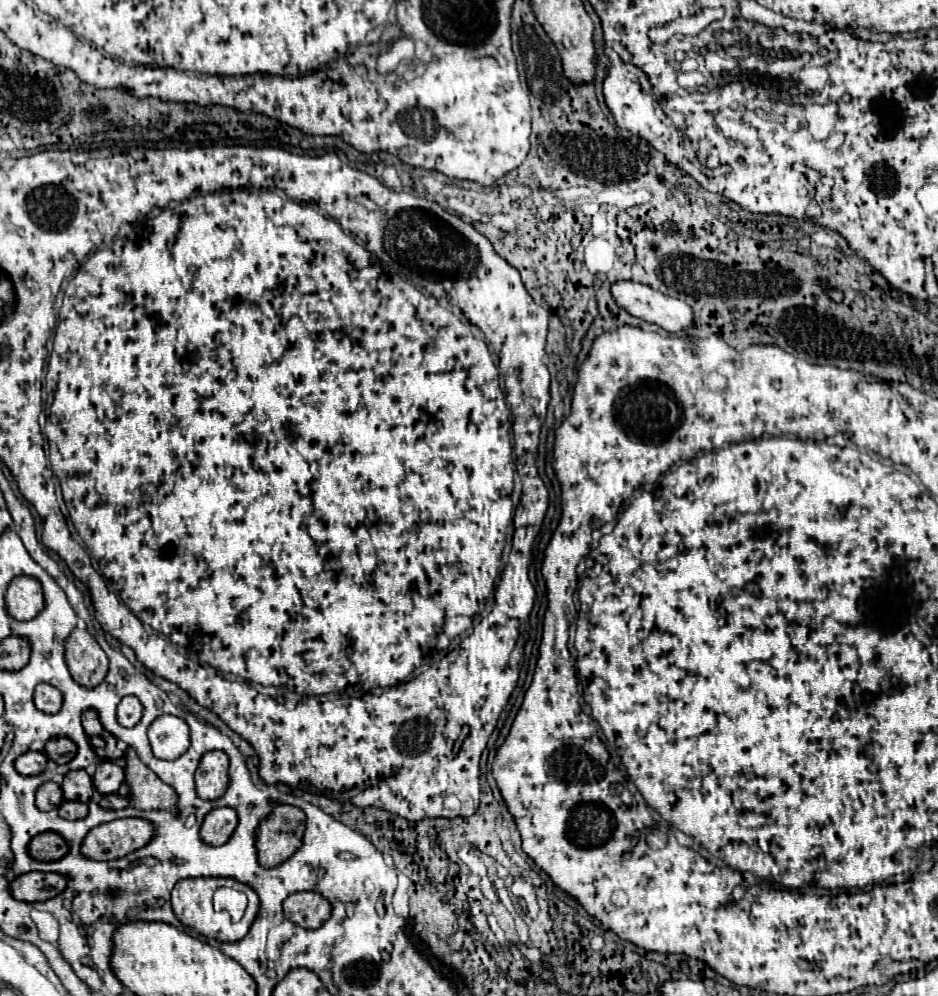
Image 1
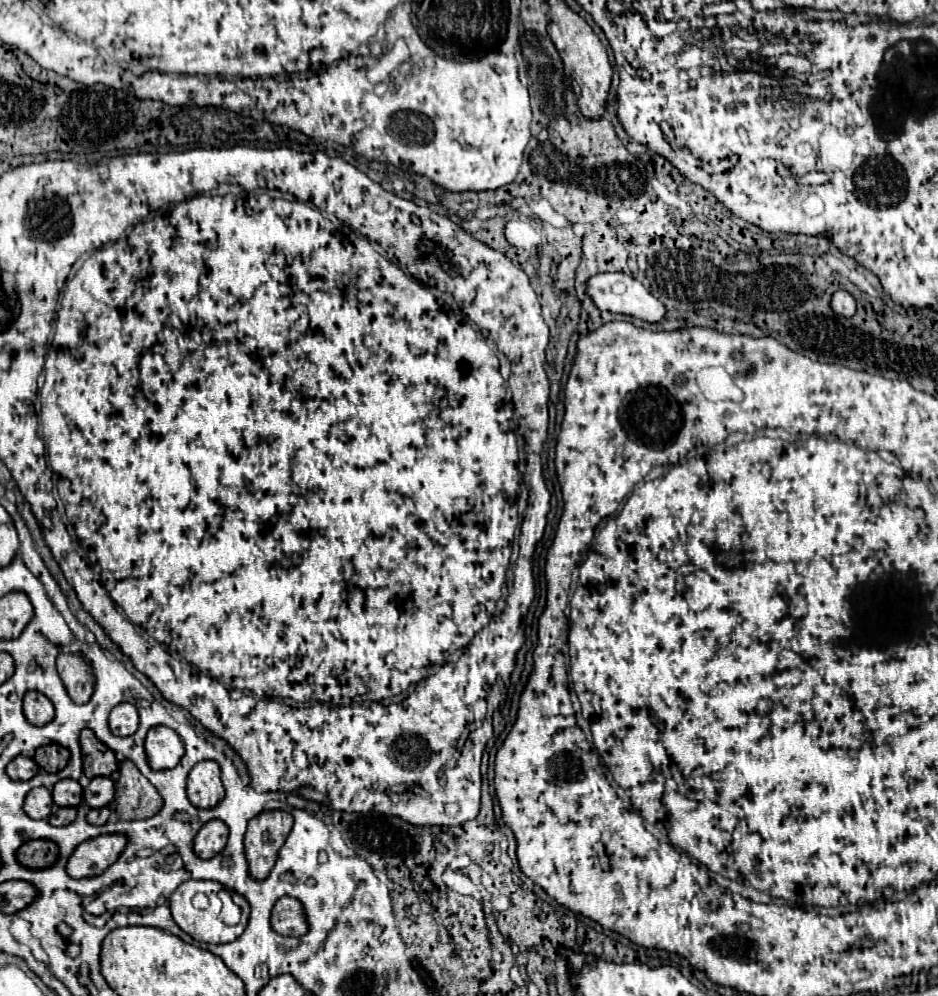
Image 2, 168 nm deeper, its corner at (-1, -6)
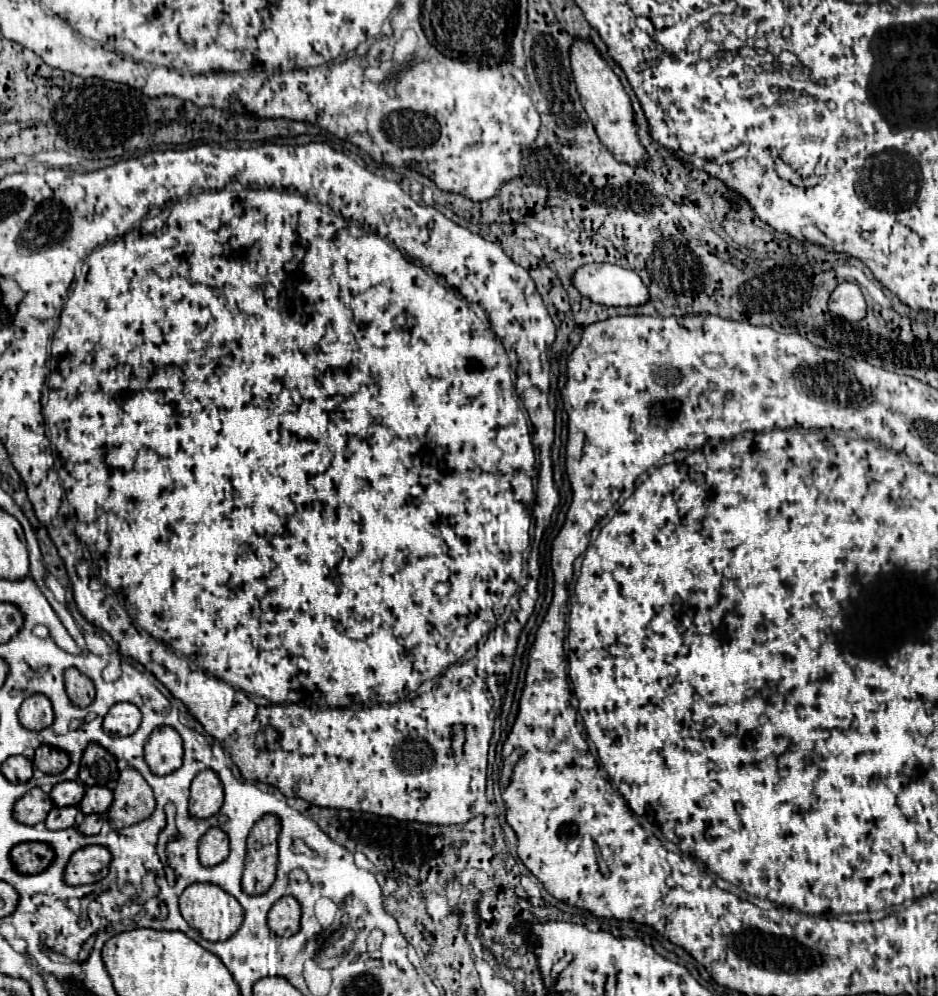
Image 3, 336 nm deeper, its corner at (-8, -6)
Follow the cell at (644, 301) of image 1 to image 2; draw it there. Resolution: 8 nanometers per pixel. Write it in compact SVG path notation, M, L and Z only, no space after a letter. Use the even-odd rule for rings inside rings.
M596 273L586 281L586 293L598 309L624 313L648 323L664 317L664 305L634 277L624 273Z

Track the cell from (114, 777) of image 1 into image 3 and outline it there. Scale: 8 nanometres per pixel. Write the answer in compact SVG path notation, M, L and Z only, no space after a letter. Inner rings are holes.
M89 787L83 801L81 801L81 809L85 815L89 813L107 813L109 805L113 803L113 793L109 787Z

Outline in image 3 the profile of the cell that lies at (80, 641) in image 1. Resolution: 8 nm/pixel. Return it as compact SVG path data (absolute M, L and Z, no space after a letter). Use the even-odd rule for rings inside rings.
M69 667L65 671L65 689L71 703L79 707L87 707L95 699L95 687L89 677L85 677L79 669Z

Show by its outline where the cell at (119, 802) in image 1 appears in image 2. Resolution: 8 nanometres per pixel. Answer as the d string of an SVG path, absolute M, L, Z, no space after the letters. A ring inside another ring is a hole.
M108 807L90 809L88 815L86 815L86 821L92 823L92 825L104 825L104 823L108 821L108 815L110 815L110 809L108 809Z

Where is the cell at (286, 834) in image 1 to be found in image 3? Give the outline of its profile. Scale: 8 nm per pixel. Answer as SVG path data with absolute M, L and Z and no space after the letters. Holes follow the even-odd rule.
M275 815L261 817L247 839L247 857L243 871L243 891L249 895L265 893L277 871L277 839L281 831L281 821Z

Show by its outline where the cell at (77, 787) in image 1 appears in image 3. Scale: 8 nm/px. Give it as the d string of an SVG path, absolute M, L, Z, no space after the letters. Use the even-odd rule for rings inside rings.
M63 781L57 783L51 791L51 799L57 807L67 807L67 805L79 805L85 795L85 787L79 781Z

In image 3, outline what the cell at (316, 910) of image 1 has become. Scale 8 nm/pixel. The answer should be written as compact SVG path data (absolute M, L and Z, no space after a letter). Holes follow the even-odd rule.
M281 897L269 911L269 929L279 937L291 937L301 927L301 907L295 897Z

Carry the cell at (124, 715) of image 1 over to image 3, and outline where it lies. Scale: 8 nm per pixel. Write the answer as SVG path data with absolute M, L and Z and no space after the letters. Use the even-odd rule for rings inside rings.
M117 703L109 709L103 721L103 729L113 735L133 735L139 729L141 711L133 703Z

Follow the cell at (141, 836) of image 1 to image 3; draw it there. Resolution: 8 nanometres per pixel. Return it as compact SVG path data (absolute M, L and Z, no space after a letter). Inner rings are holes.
M91 845L75 851L65 869L65 883L85 885L97 883L109 873L111 851L103 845Z

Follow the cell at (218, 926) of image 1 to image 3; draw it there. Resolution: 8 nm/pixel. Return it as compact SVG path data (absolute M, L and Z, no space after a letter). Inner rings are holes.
M213 883L189 885L179 897L179 909L181 909L183 919L193 929L197 929L203 935L203 939L207 939L207 941L227 941L229 937L233 937L239 931L243 917L245 917L245 911L239 905L239 901L233 895L229 895L227 891L223 891L219 885L213 885Z

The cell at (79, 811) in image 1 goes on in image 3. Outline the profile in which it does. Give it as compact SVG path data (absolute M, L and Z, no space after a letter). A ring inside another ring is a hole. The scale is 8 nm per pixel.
M53 807L45 819L45 825L49 829L69 829L75 825L77 809L75 807Z

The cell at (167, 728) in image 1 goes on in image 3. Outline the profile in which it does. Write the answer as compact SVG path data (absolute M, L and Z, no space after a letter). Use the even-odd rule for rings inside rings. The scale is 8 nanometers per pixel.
M157 727L147 745L145 761L155 775L169 775L183 763L183 739L173 727Z

